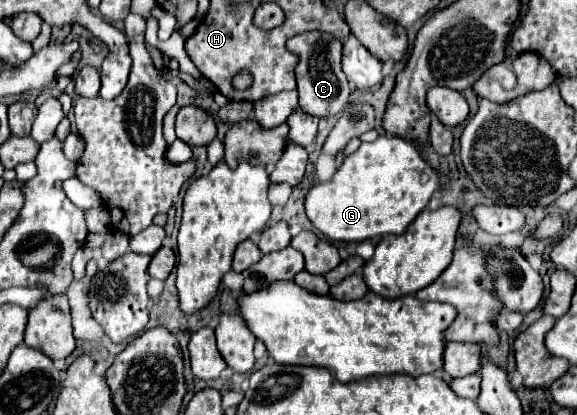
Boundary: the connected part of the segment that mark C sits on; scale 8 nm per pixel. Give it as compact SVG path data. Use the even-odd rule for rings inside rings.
M310 31L292 37L286 47L300 57L296 67L296 81L298 81L298 107L314 117L328 117L336 115L344 109L350 97L350 87L346 75L342 71L342 43L334 41L332 35L322 35L320 31Z

